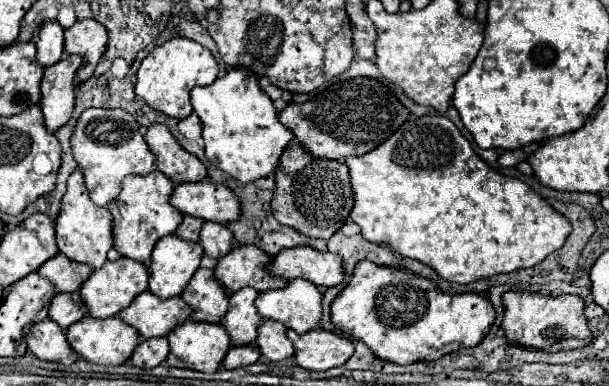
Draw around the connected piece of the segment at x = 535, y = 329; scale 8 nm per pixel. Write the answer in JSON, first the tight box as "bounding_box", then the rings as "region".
{"bounding_box":[502,292,592,352],"region":[[[506,292],[502,296],[504,302],[504,320],[502,330],[506,332],[506,340],[516,346],[538,348],[546,352],[574,350],[584,348],[592,340],[592,332],[588,330],[584,318],[584,300],[578,296],[542,296],[530,292]]]}

